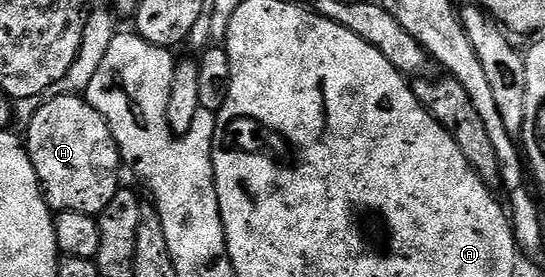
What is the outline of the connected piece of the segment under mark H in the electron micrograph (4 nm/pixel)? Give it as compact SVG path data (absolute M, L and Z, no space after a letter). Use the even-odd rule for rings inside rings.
M82 96L51 97L26 122L25 148L37 171L43 196L56 214L65 211L98 215L120 189L119 148L105 119Z

